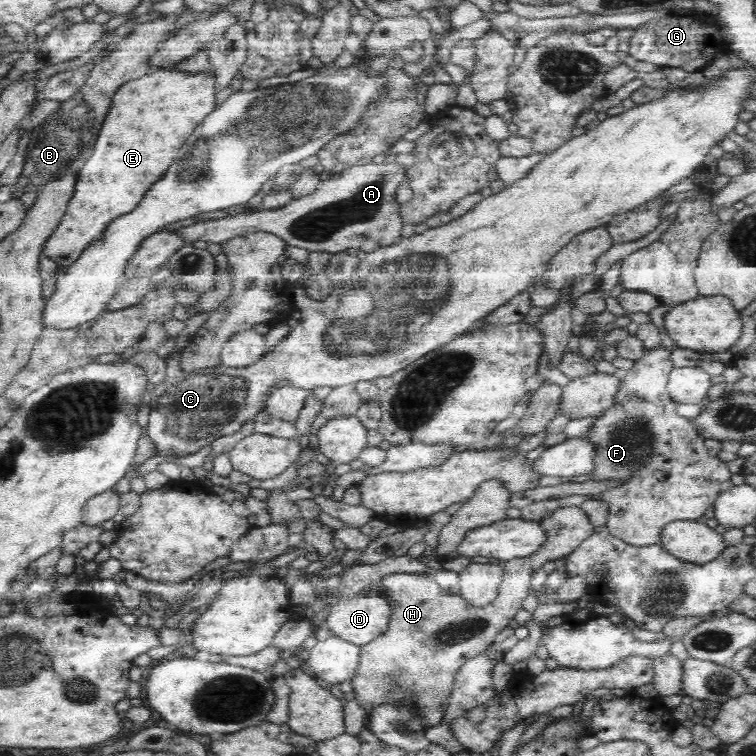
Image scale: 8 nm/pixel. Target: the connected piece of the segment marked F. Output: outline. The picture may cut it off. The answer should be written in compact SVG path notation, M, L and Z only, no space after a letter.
M664 347L651 350L635 361L631 369L621 373L618 390L613 396L614 403L583 436L594 448L590 482L609 484L602 492L590 494L590 498L606 505L605 525L610 534L626 544L656 544L662 528L669 522L696 521L704 516L721 493L720 484L731 476L726 463L706 451L704 442L707 439L698 432L693 421L678 415L676 402L667 393L668 374L675 367L668 356L670 351Z

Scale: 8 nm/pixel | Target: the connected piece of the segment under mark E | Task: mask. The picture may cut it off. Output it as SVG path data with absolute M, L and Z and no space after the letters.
M173 68L158 69L154 74L149 72L140 80L124 84L117 90L112 98L110 112L100 130L100 136L96 140L94 152L78 172L74 196L70 198L70 204L56 230L43 244L42 254L65 271L78 260L82 252L105 239L105 233L110 225L136 211L137 206L145 199L146 192L152 188L152 184L158 182L168 170L168 166L176 160L176 152L184 144L184 138L190 136L192 130L215 109L216 93L214 77L210 74L182 74L180 71L174 72Z

